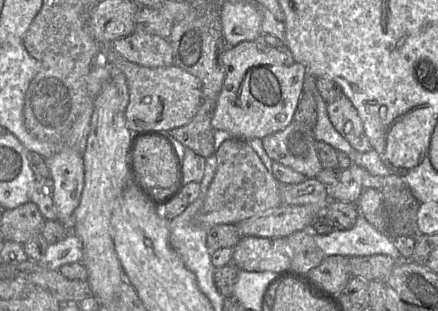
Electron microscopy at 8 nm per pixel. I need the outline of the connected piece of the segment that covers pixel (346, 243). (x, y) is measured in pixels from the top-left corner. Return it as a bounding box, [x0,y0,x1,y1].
[313,211,402,260]

